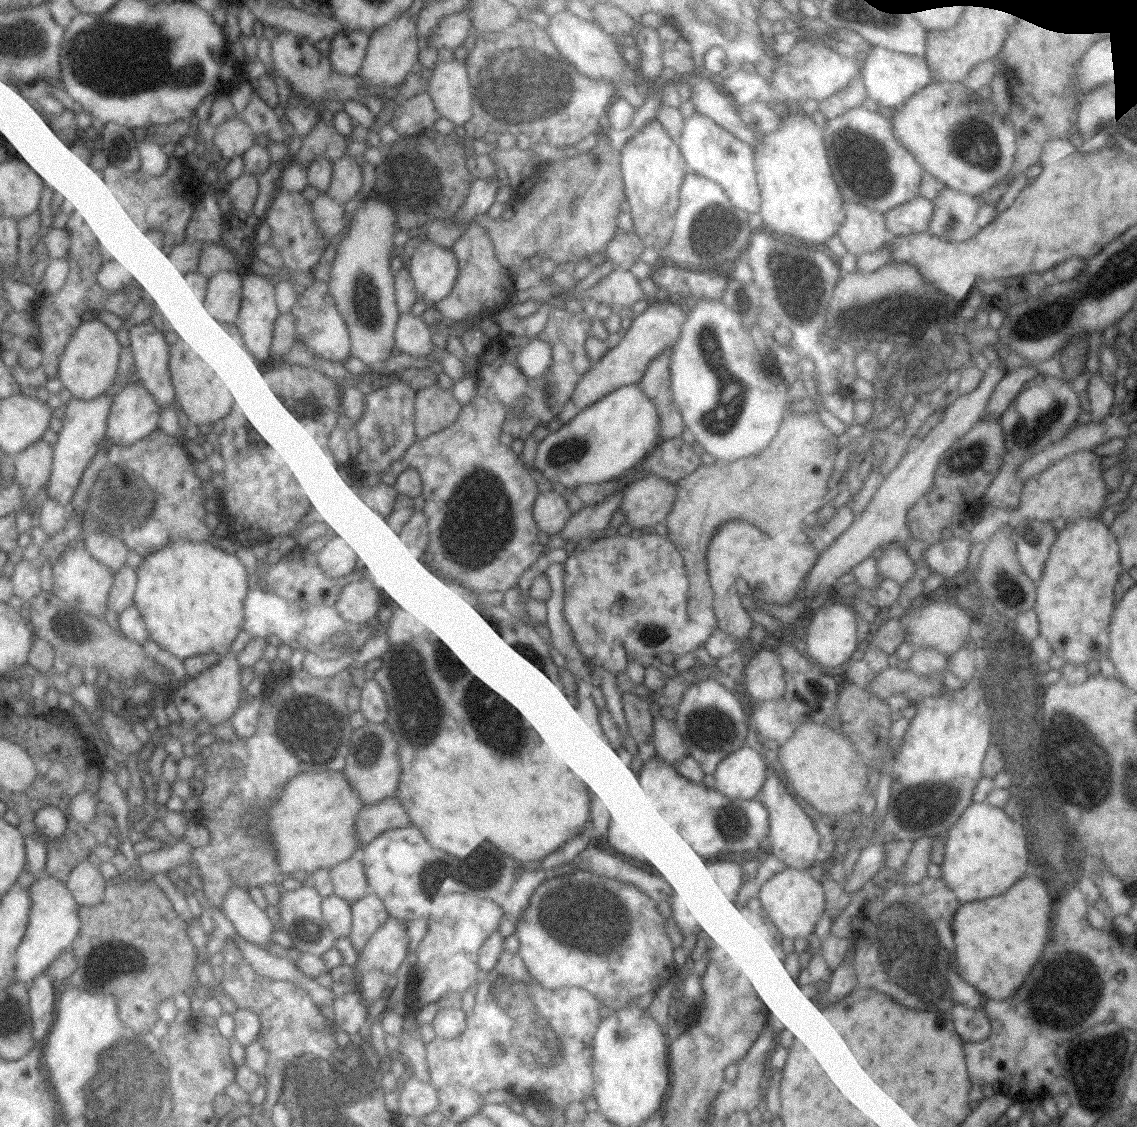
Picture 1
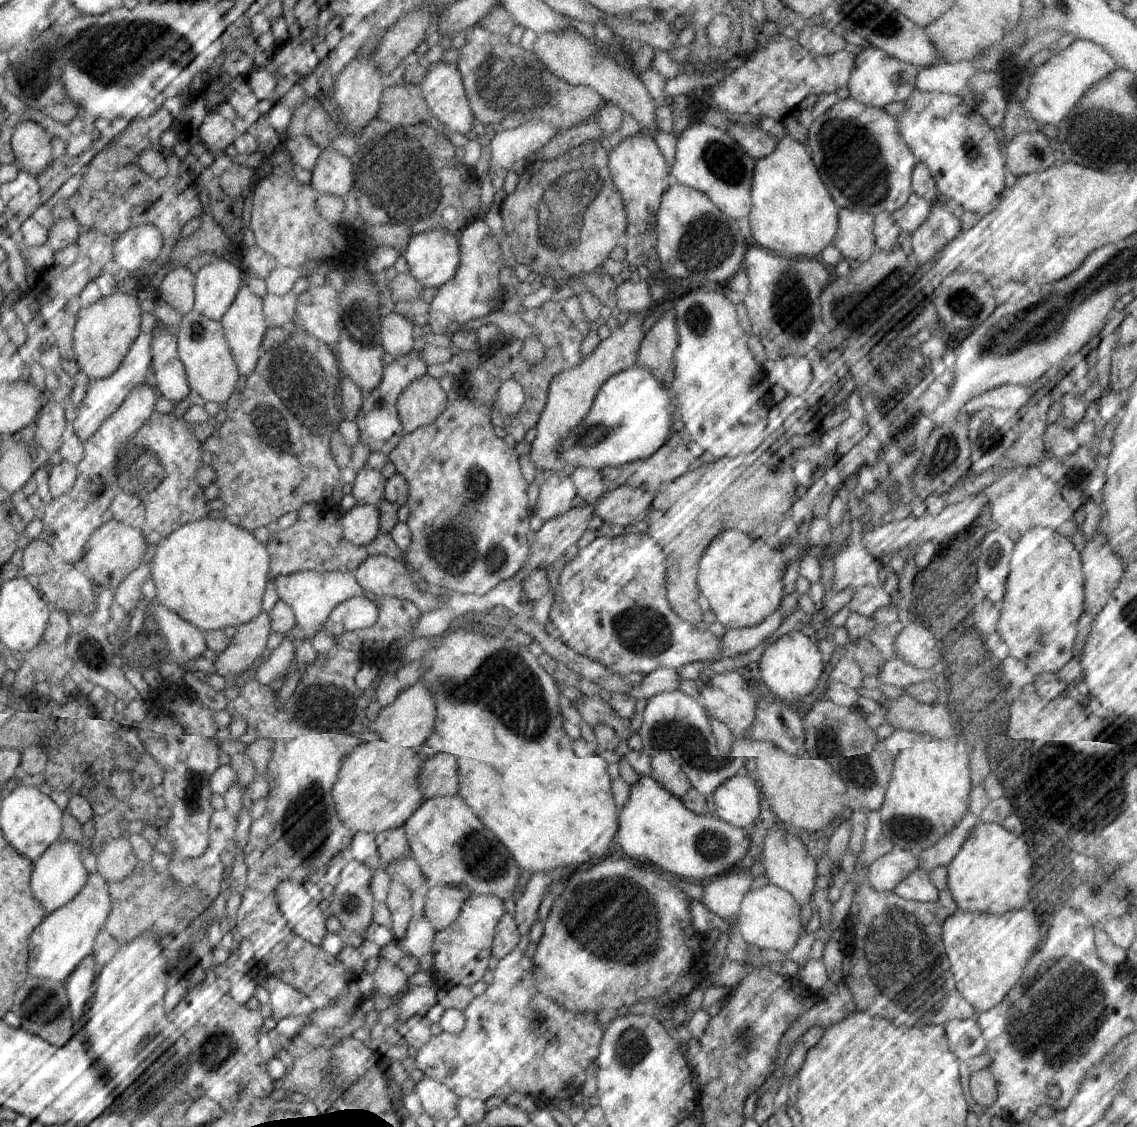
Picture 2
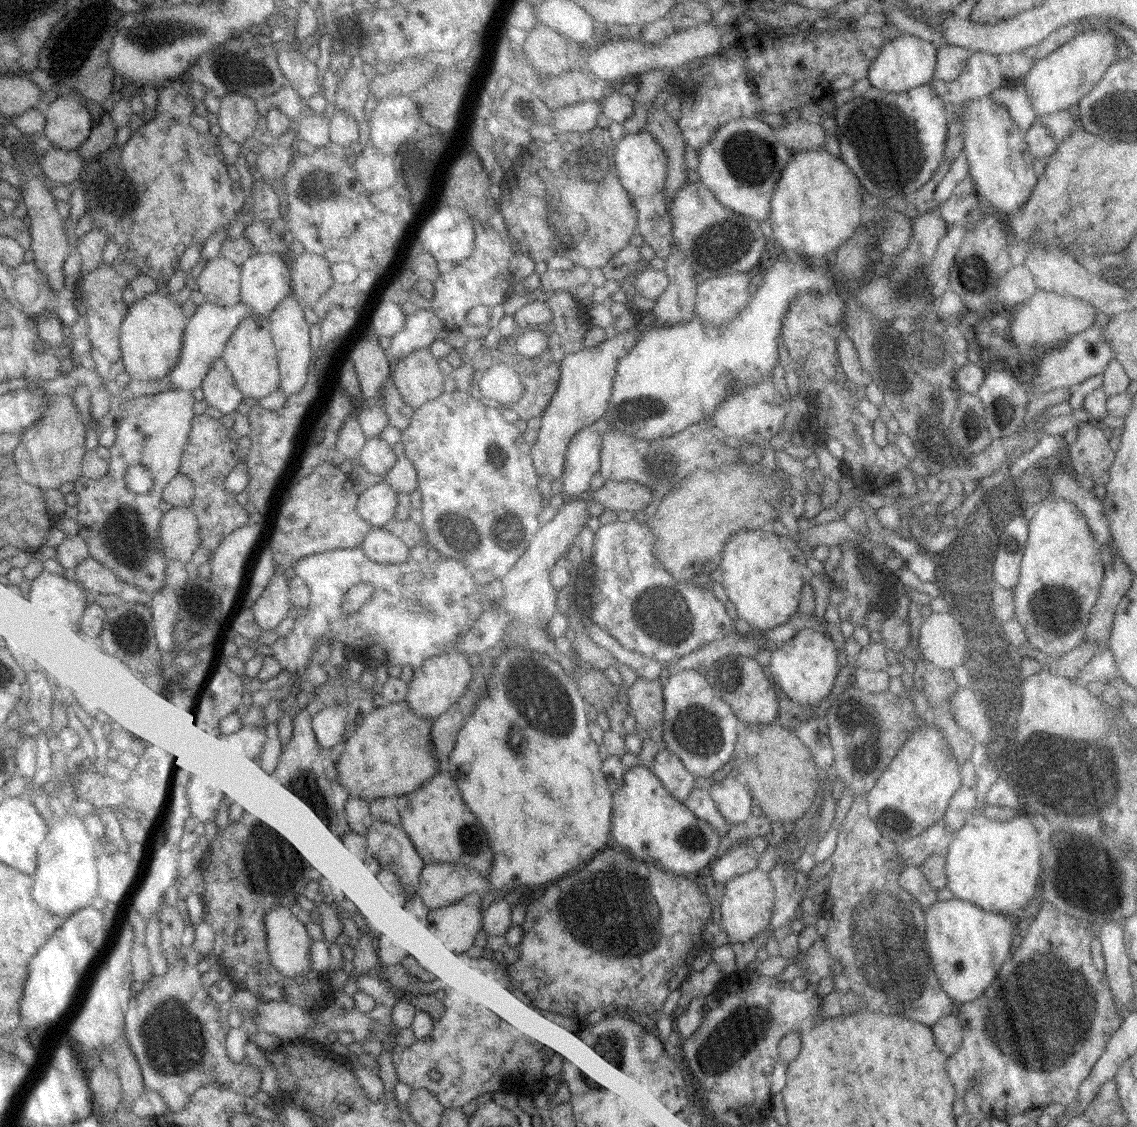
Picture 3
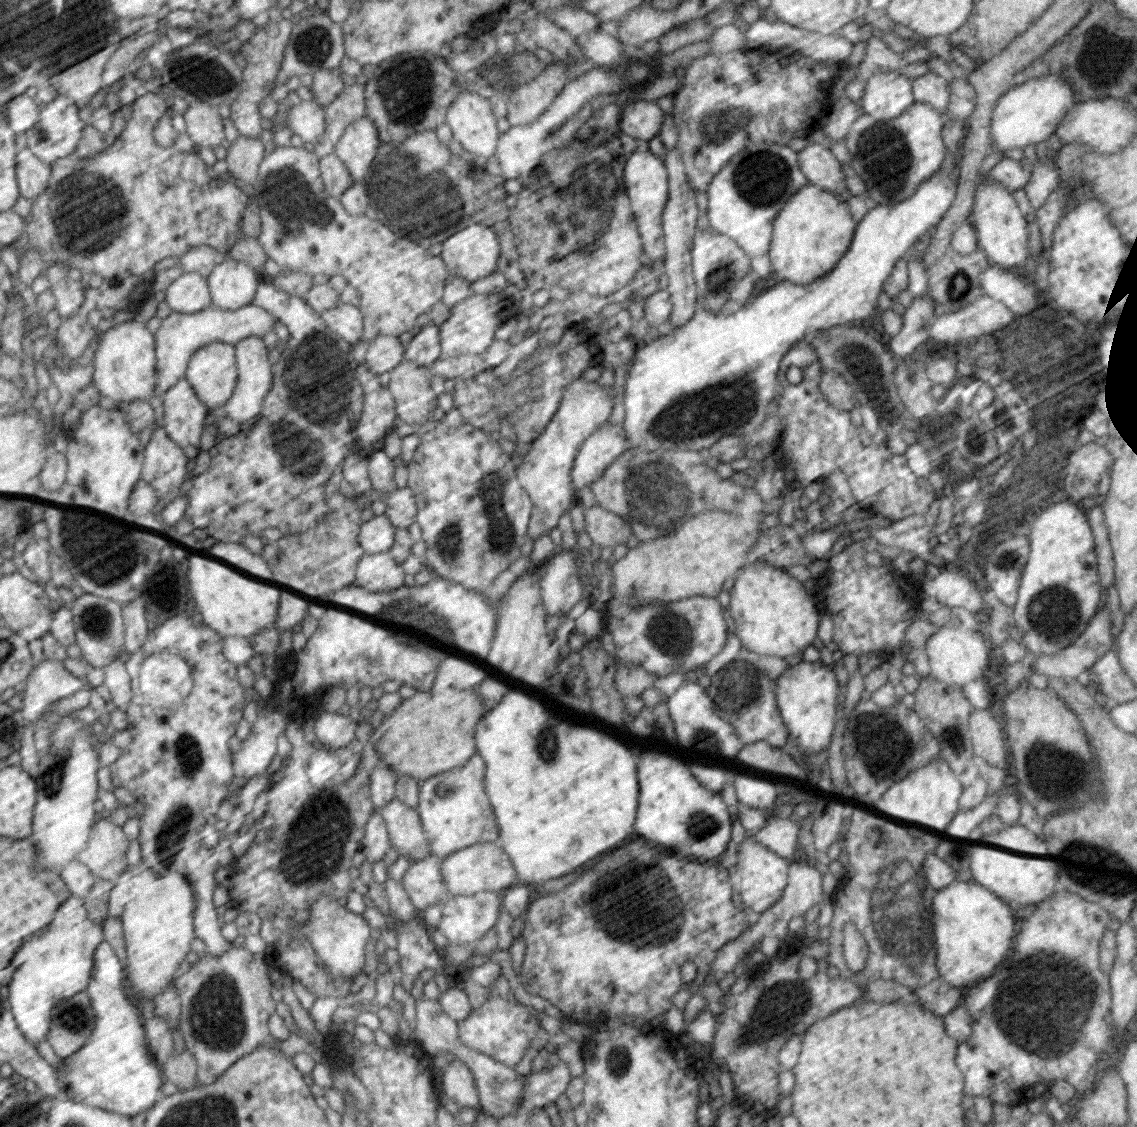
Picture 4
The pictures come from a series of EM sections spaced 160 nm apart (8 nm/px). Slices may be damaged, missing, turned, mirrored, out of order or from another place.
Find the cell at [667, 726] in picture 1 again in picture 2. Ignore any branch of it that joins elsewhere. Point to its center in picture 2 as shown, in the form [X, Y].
[664, 770]

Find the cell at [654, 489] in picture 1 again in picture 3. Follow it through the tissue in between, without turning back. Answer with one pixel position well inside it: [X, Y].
[614, 495]

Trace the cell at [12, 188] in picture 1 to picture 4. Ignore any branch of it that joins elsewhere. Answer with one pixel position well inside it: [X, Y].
[62, 127]

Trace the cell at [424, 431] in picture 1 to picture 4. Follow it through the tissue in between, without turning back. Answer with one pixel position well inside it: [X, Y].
[410, 386]

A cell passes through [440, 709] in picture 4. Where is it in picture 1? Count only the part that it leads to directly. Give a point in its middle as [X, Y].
[313, 826]

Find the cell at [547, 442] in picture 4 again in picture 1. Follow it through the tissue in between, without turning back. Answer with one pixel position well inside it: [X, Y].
[659, 327]

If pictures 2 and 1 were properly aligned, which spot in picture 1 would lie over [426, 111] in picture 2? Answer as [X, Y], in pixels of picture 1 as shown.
[442, 111]

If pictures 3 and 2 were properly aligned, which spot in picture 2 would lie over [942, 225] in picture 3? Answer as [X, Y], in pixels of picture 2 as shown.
[921, 243]

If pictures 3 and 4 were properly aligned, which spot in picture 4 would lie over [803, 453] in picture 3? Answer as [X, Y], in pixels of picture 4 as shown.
[789, 482]

